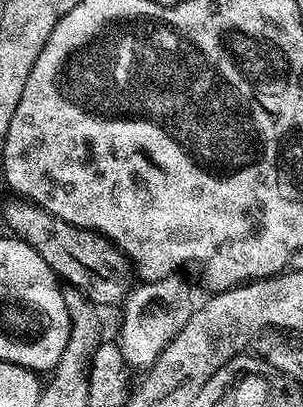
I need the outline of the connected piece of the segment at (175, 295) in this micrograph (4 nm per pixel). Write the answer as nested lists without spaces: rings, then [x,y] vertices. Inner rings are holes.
[[[178,272],[163,279],[144,281],[140,283],[141,286],[136,285],[128,293],[121,310],[123,311],[123,320],[117,343],[124,360],[131,368],[137,368],[137,366],[141,366],[141,368],[151,367],[160,353],[163,352],[164,346],[184,328],[185,322],[192,316],[195,301],[193,302],[190,284],[182,276],[183,274]]]

